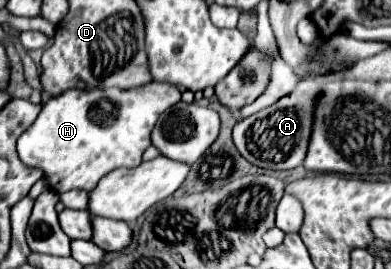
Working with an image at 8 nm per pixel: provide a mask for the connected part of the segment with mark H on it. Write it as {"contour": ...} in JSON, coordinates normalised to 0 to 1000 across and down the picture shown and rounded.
{"contour":[[[386,301],[340,331],[176,331],[115,383],[90,457],[49,509],[49,584],[69,613],[110,628],[130,703],[146,717],[166,717],[182,703],[238,710],[253,665],[279,636],[299,621],[350,621],[361,606],[366,561],[386,539],[386,487],[396,472],[396,450],[427,398],[448,390],[458,368],[458,323],[407,301]]]}

